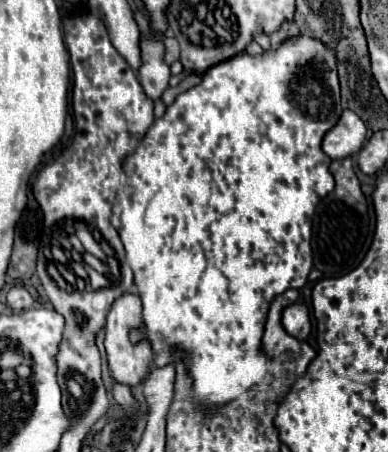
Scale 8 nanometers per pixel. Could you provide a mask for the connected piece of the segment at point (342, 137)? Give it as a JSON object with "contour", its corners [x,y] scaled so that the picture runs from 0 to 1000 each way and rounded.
{"contour":[[[889,241],[874,259],[874,272],[838,294],[827,330],[848,352],[884,352],[915,343],[930,330],[941,299],[946,285],[936,268],[910,246]]]}

